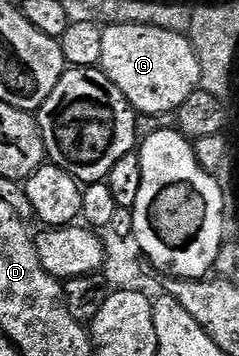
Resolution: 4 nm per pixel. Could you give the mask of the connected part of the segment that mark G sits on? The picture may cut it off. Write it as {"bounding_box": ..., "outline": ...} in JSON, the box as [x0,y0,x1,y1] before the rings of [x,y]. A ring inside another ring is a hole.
{"bounding_box":[99,25,200,115],"outline":[[[116,25],[103,28],[99,66],[124,93],[137,114],[162,115],[177,112],[199,90],[200,63],[189,36],[152,26]]]}

